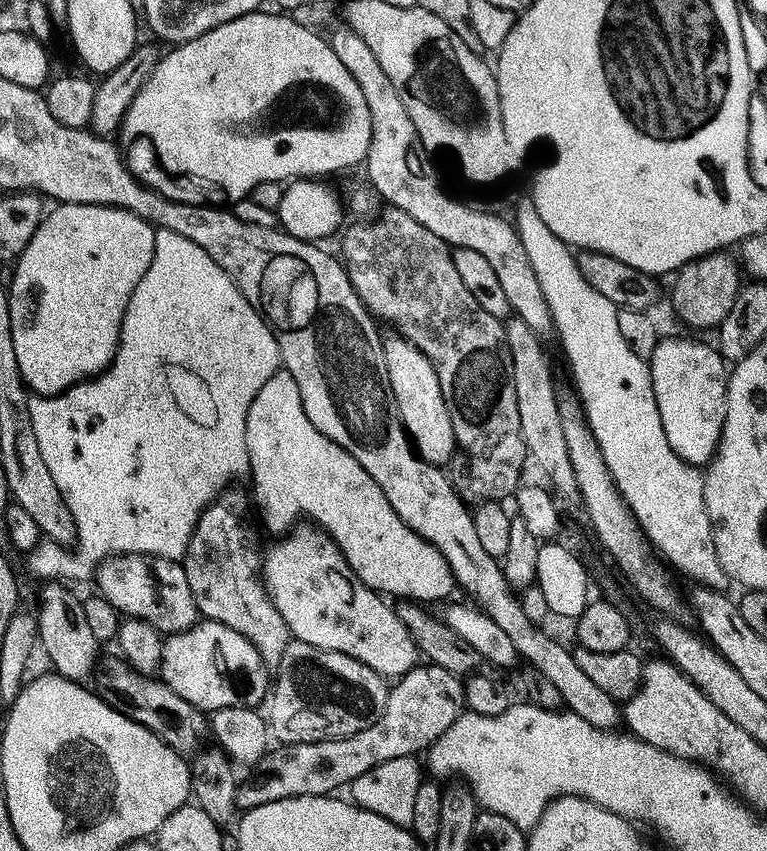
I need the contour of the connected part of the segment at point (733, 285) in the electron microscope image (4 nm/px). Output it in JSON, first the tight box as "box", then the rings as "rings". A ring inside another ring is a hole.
{"box":[672,250,742,329],"rings":[[[721,250],[709,256],[700,256],[684,264],[675,273],[672,284],[672,308],[676,316],[688,328],[719,329],[720,323],[730,314],[734,298],[738,298],[742,287],[742,268],[735,255]]]}

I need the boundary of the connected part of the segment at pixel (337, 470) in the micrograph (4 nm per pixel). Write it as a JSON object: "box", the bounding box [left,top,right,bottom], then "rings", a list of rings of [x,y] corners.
{"box":[246,372,454,602],"rings":[[[289,372],[274,373],[270,382],[258,390],[258,398],[250,402],[246,450],[252,467],[251,495],[255,507],[260,507],[261,525],[284,534],[301,518],[307,518],[331,536],[356,579],[373,592],[389,592],[392,598],[417,602],[449,599],[454,581],[446,558],[394,514],[382,486],[358,466],[358,458],[326,438],[306,418],[298,382]]]}

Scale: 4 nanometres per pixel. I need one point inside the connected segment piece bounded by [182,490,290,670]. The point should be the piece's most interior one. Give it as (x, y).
(223, 563)

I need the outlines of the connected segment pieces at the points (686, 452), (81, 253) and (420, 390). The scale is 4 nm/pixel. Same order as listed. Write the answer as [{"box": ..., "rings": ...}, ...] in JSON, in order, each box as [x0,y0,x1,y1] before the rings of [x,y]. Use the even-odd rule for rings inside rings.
[{"box":[651,336,729,465],"rings":[[[672,336],[669,340],[660,338],[651,359],[652,385],[654,398],[658,402],[658,414],[662,418],[662,430],[666,430],[666,442],[678,454],[678,458],[687,464],[707,465],[716,454],[716,447],[722,434],[722,426],[726,418],[726,394],[728,393],[729,369],[726,361],[715,347],[703,344],[700,340],[679,340]]]},{"box":[8,203,156,396],"rings":[[[57,203],[52,213],[50,211],[40,221],[40,225],[34,230],[29,244],[22,250],[14,261],[12,272],[12,284],[8,288],[8,301],[10,302],[10,330],[14,338],[14,354],[18,358],[20,377],[25,385],[35,395],[56,396],[65,392],[67,388],[73,388],[81,380],[100,375],[109,364],[112,363],[116,348],[120,345],[120,327],[122,318],[126,314],[126,306],[130,302],[130,294],[134,294],[134,286],[142,282],[142,274],[150,266],[154,258],[154,246],[156,245],[156,228],[148,224],[138,214],[130,214],[130,210],[111,208],[101,204],[62,204]]]},{"box":[383,334,458,466],"rings":[[[399,334],[383,341],[384,361],[386,362],[386,374],[390,378],[390,390],[392,401],[396,404],[396,412],[400,415],[400,422],[404,431],[408,433],[414,451],[421,460],[428,464],[444,466],[456,455],[458,449],[454,438],[454,422],[450,422],[450,410],[446,406],[446,398],[442,398],[442,386],[438,386],[438,374],[434,374],[434,366],[430,366],[430,360],[422,350],[415,348],[410,341]]]}]

